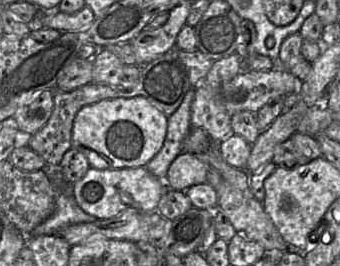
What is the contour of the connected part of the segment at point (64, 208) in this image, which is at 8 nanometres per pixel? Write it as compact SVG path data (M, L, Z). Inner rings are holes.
M71 186L71 194L56 192L55 205L53 214L37 225L31 236L57 234L69 225L97 220L97 217L85 213L77 205L73 197L73 186Z

